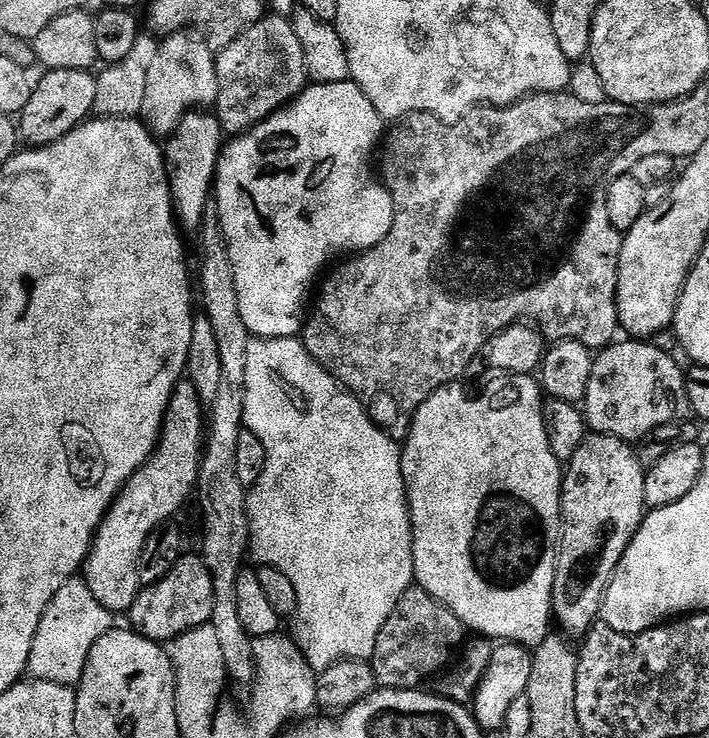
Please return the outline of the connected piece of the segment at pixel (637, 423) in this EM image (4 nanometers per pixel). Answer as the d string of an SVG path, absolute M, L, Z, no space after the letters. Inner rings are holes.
M640 338L625 341L625 344L613 342L595 353L582 411L595 435L637 442L643 436L651 437L658 426L689 415L686 372L683 367L680 369L671 351Z

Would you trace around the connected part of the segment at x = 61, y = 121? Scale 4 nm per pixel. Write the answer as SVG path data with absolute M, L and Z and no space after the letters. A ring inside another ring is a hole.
M87 68L82 70L48 70L43 73L41 80L35 81L30 102L18 114L18 136L25 145L34 148L47 148L48 145L58 142L66 134L70 134L93 115L94 97L98 94L96 76Z

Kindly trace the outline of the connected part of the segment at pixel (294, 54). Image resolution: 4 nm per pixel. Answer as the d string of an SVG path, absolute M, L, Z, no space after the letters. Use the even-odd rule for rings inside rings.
M265 14L257 24L230 42L230 46L219 49L216 69L220 93L214 114L228 134L249 132L255 124L262 123L296 99L310 83L306 54L302 54L302 42L298 42L298 34L294 34L291 19L275 14Z

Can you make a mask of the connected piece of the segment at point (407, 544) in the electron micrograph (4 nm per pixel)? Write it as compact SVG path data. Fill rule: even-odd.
M300 338L249 339L246 350L244 426L254 434L258 434L262 447L266 449L266 470L262 470L262 478L258 478L258 482L248 492L248 525L252 535L250 552L253 557L257 556L260 559L261 565L282 570L282 574L286 574L286 578L294 582L294 590L298 594L298 606L295 617L291 621L292 640L317 674L334 666L334 662L371 661L374 642L378 642L378 634L382 634L382 626L386 626L386 618L394 614L394 606L398 606L398 598L402 598L402 594L406 594L406 590L413 587L416 579L412 549L412 519L408 513L408 490L404 486L404 471L400 461L401 445L371 420L360 399L353 396L311 356L306 350L303 339Z

